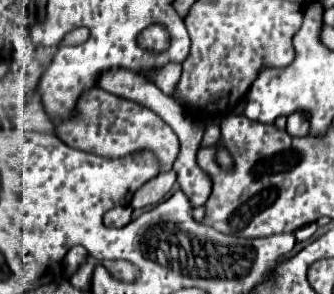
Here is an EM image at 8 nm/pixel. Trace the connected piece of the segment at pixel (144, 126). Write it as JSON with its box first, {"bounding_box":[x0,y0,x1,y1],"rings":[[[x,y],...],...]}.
{"bounding_box":[57,89,180,173],"rings":[[[91,89],[81,95],[77,113],[77,119],[57,123],[57,135],[69,147],[105,159],[117,159],[139,151],[151,151],[159,161],[159,173],[173,169],[173,163],[180,151],[179,140],[173,129],[167,127],[167,123],[151,109],[143,109],[133,101],[111,95],[109,91]]]}

